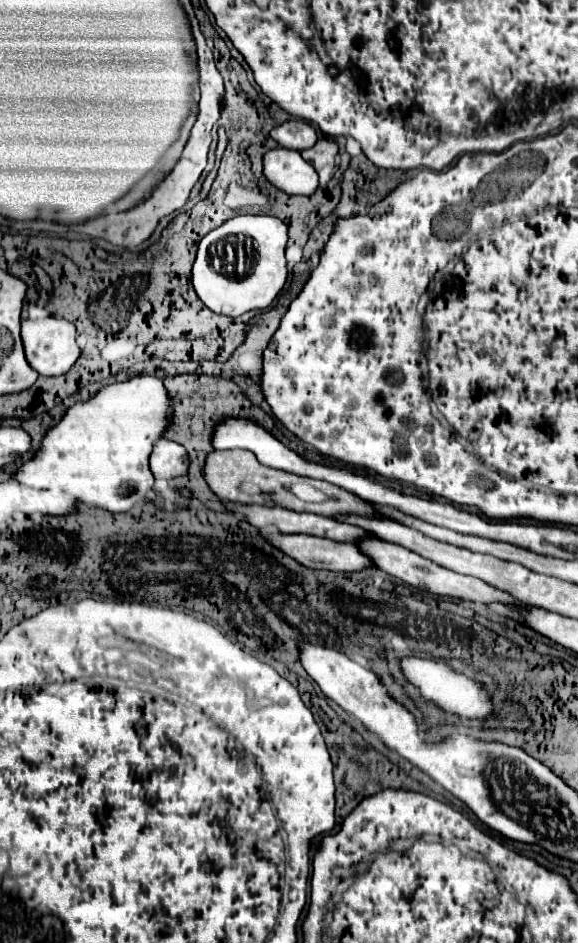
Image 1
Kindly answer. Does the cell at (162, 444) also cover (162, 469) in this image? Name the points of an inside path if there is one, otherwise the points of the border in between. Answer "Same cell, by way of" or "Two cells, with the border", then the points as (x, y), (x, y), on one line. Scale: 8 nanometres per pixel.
Same cell, by way of (163, 457)

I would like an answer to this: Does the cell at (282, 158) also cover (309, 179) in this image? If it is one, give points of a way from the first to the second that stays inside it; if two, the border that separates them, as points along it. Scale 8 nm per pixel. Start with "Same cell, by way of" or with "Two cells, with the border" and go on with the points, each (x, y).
Same cell, by way of (283, 158)

